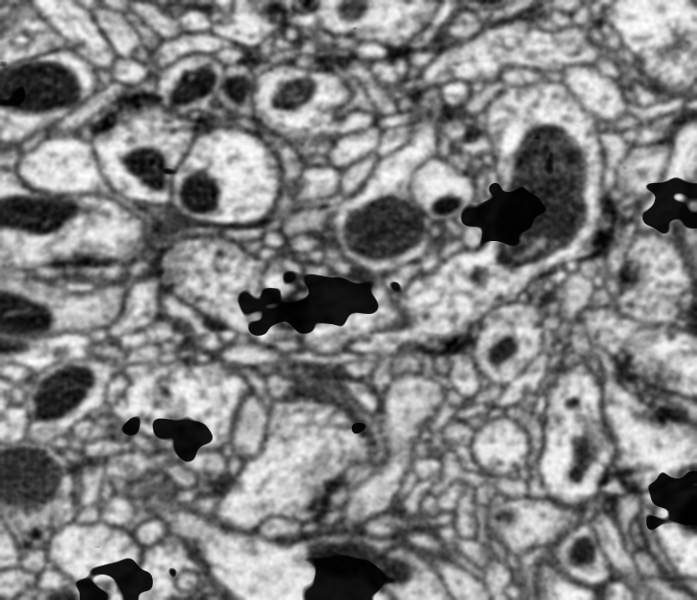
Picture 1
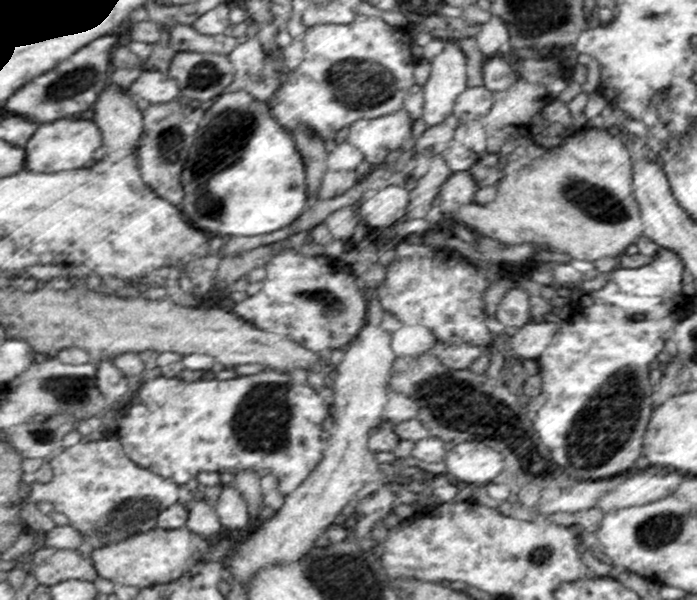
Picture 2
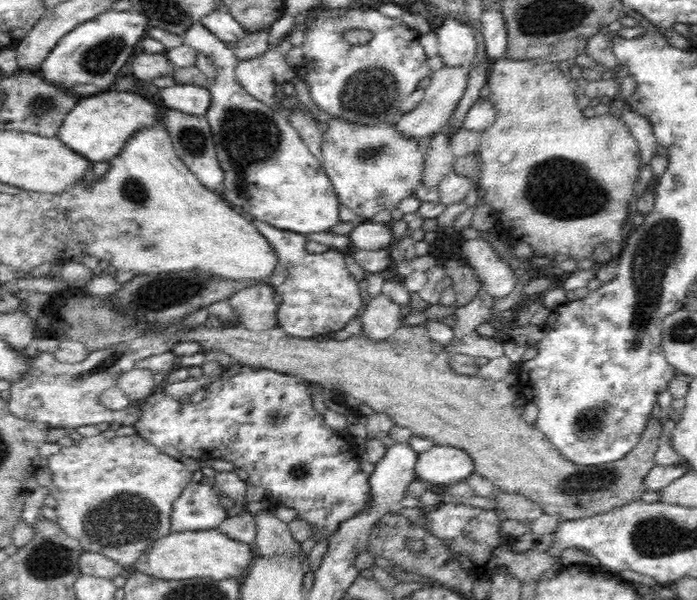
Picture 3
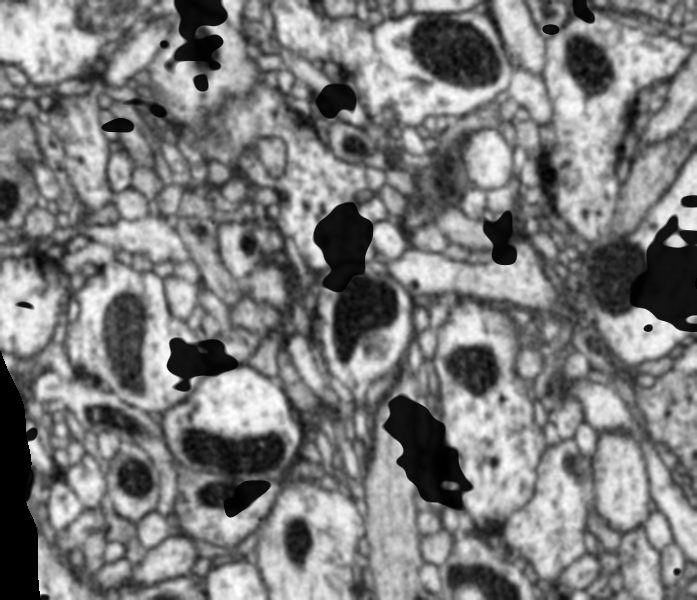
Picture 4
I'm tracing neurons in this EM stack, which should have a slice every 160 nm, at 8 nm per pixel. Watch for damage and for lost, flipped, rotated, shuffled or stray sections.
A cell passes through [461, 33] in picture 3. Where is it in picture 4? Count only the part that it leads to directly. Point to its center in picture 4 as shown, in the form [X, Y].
[148, 235]

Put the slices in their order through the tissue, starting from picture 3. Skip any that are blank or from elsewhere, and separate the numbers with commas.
3, 2, 4, 1

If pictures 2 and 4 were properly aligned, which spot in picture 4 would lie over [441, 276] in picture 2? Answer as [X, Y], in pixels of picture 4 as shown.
[315, 203]

